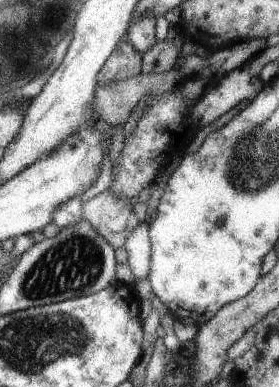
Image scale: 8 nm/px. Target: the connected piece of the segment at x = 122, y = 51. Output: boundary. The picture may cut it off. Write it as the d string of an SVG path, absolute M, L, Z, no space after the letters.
M119 41L97 72L96 79L104 82L126 80L140 73L141 54L128 41Z

